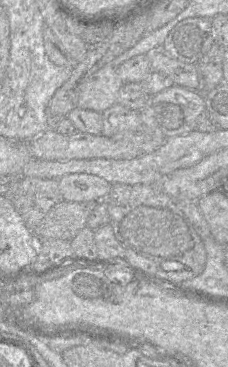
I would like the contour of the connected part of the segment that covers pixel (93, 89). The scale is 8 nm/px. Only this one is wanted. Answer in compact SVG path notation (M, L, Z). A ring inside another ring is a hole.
M107 64L83 81L77 88L76 107L103 113L105 110L115 105L118 100L119 90L124 85L116 69L117 67Z

